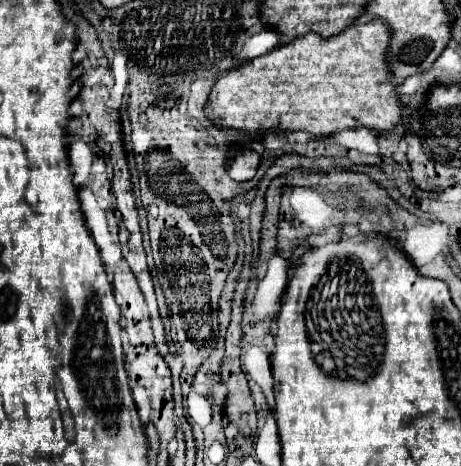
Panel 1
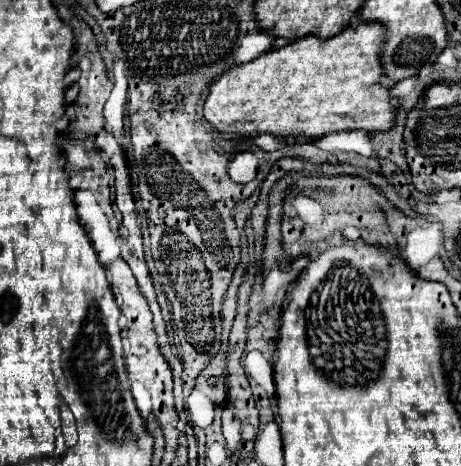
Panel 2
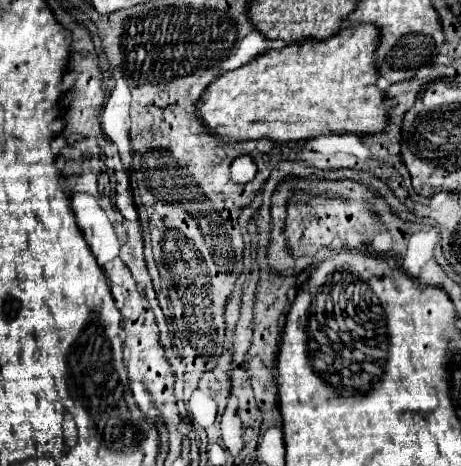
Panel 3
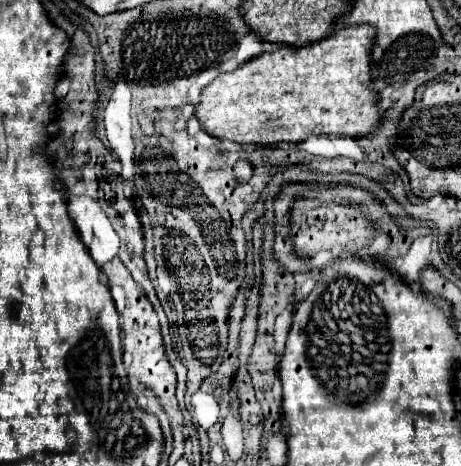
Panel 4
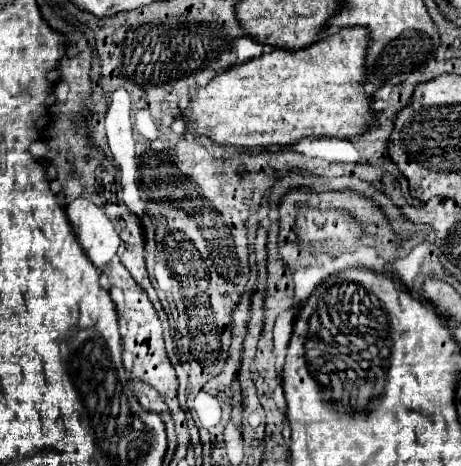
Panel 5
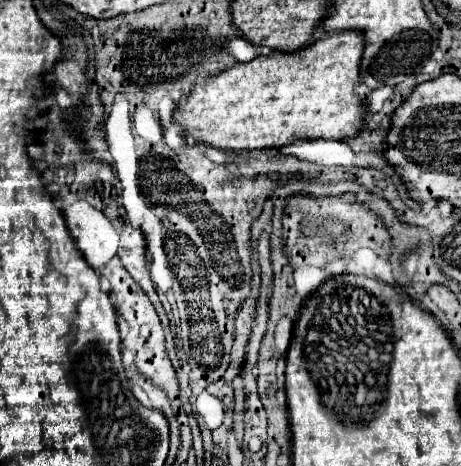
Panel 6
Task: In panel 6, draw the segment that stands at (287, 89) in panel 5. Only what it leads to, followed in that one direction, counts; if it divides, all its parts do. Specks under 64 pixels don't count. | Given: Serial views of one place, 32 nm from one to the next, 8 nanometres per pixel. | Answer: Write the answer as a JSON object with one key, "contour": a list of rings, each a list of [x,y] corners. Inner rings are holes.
{"contour":[[[356,30],[334,32],[324,36],[298,52],[272,52],[270,56],[256,56],[246,64],[236,64],[230,70],[208,76],[204,84],[196,84],[184,104],[178,104],[172,122],[182,126],[182,138],[194,140],[216,150],[256,150],[280,148],[296,140],[344,140],[356,136],[362,128],[364,106],[356,96],[354,86],[360,84],[360,58],[364,50],[364,36]]]}

